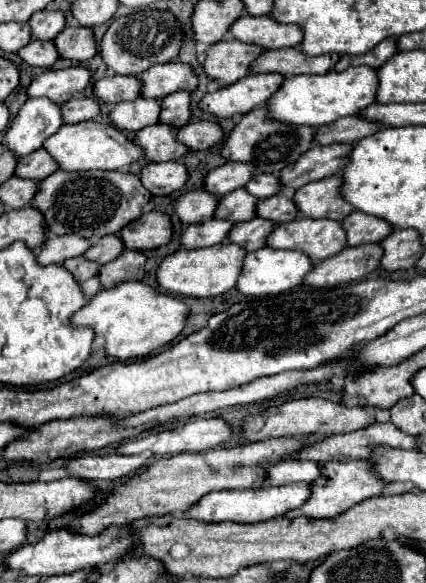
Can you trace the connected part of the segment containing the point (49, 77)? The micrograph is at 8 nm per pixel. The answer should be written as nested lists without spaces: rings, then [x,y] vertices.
[[[80,66],[42,72],[38,78],[32,80],[28,88],[28,98],[48,98],[56,104],[64,104],[88,86],[90,76],[90,70]]]

